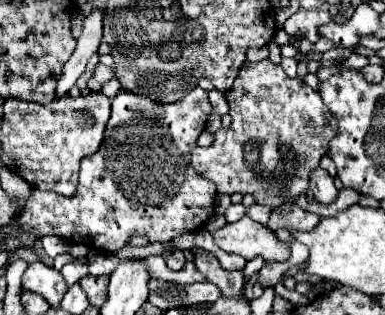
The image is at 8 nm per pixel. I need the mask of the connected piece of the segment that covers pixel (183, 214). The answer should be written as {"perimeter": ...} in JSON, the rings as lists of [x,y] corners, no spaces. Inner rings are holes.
{"perimeter":[[[195,87],[189,95],[171,105],[159,105],[141,95],[129,91],[119,91],[111,101],[111,117],[99,151],[81,161],[79,185],[69,197],[55,191],[37,191],[33,189],[27,197],[25,207],[19,215],[19,229],[37,231],[37,237],[57,235],[69,243],[85,243],[109,253],[115,253],[129,245],[131,237],[145,237],[149,243],[169,243],[175,237],[195,231],[209,221],[215,213],[215,185],[197,175],[191,167],[191,149],[197,145],[197,137],[207,127],[207,117],[211,113],[211,103],[207,91]]]}

